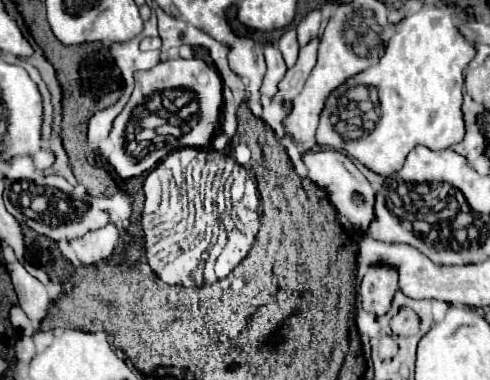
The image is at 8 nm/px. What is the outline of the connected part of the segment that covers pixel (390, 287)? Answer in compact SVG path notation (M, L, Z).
M362 267L360 273L362 273L362 281L358 287L360 307L366 313L374 313L376 317L388 313L388 309L392 305L392 297L398 291L398 273L392 267Z

